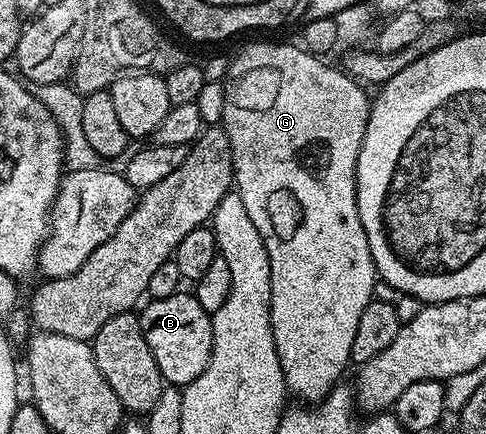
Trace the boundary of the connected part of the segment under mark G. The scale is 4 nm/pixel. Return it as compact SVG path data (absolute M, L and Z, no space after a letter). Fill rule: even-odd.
M251 43L239 56L230 60L230 67L225 78L225 113L221 124L229 137L229 149L233 157L234 190L239 192L241 205L245 205L245 213L249 213L249 221L257 225L257 233L261 233L261 241L265 241L265 249L269 253L269 277L271 278L271 328L273 329L273 345L277 345L277 357L281 361L283 376L287 382L287 390L296 400L308 404L319 400L335 388L340 382L343 370L351 363L353 336L357 334L357 325L361 322L361 313L365 313L365 305L376 298L375 283L377 272L373 253L369 253L369 237L365 237L365 225L361 225L361 217L357 213L357 157L361 149L361 141L365 137L365 129L369 121L372 100L362 86L356 83L346 71L338 66L330 67L318 55L312 55L302 46L290 47L287 43Z

